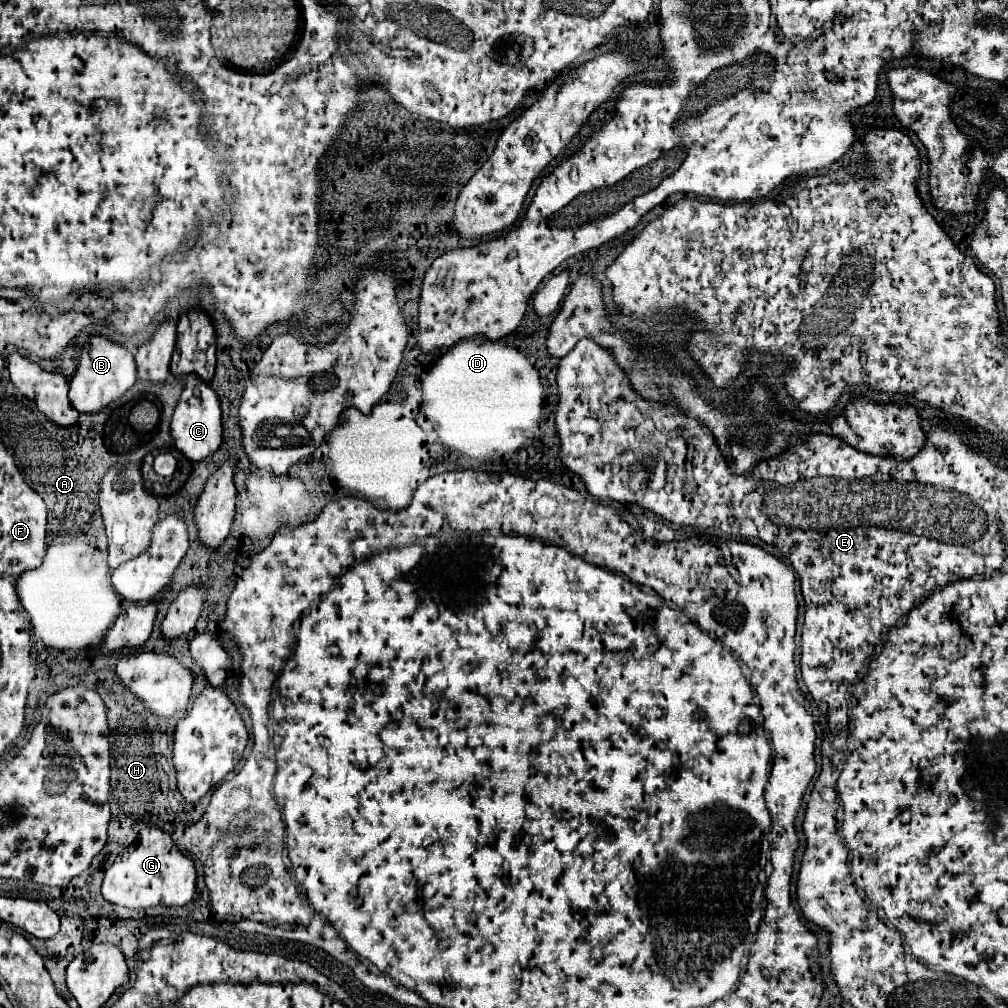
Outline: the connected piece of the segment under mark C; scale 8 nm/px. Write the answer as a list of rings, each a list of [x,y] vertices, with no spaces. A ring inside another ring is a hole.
[[[187,375],[187,379],[185,379],[185,389],[181,393],[181,399],[175,407],[173,421],[171,421],[171,437],[173,437],[175,449],[181,451],[189,461],[195,461],[195,463],[213,455],[223,443],[219,399],[217,399],[215,391],[209,387],[209,383],[205,383],[197,375]]]

